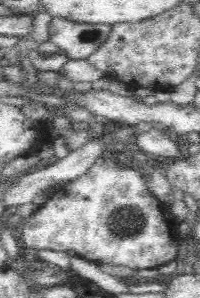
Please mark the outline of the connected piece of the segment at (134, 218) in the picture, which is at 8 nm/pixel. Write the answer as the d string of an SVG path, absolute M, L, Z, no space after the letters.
M113 154L102 155L94 161L89 171L74 181L62 184L39 208L23 219L16 233L24 255L37 251L74 251L86 261L108 263L132 270L157 269L175 261L182 235L178 232L179 220L145 185L141 168L118 163Z

